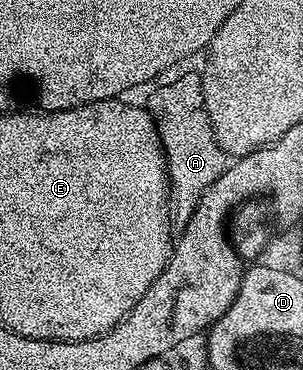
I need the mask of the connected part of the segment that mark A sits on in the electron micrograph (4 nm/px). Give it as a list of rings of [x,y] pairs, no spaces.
[[[171,85],[162,88],[150,99],[151,110],[159,124],[155,129],[165,154],[167,177],[170,182],[171,196],[171,231],[178,234],[189,226],[189,218],[193,218],[193,210],[197,210],[197,202],[201,202],[201,194],[221,178],[226,170],[229,157],[221,150],[217,138],[213,134],[213,126],[207,125],[200,107],[199,94],[191,98],[179,96],[179,88]]]

